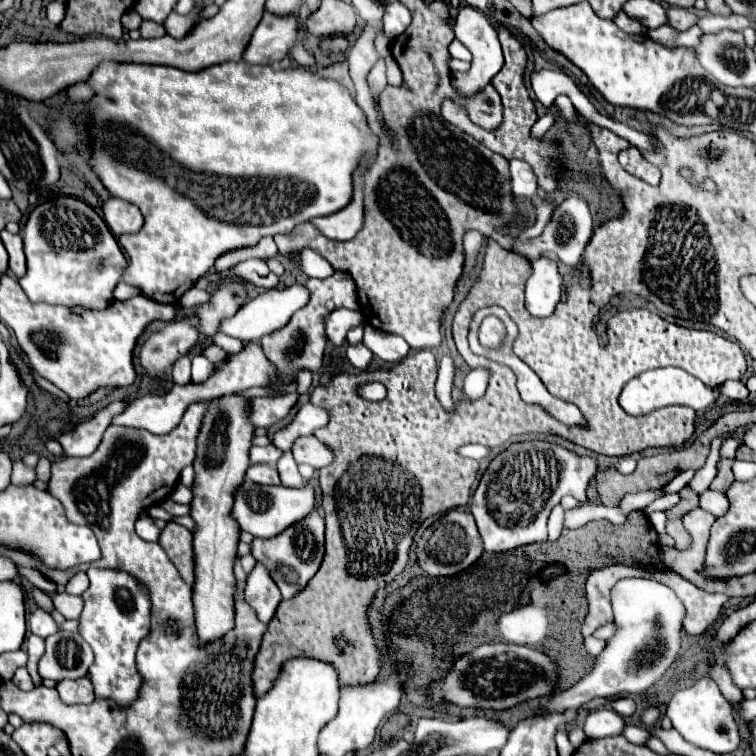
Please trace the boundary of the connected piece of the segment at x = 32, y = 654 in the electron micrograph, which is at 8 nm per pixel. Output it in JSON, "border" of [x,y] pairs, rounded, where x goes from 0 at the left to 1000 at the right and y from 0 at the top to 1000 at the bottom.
{"border":[[[41,839],[36,844],[36,885],[48,906],[56,906],[56,896],[50,890],[50,874],[60,861],[60,848],[54,843]]]}

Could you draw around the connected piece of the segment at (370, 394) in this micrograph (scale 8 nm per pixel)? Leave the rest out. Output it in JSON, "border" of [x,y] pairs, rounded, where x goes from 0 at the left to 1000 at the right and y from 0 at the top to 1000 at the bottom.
{"border":[[[489,507],[474,515],[474,520],[487,530],[503,530],[511,525],[511,512],[505,507]]]}

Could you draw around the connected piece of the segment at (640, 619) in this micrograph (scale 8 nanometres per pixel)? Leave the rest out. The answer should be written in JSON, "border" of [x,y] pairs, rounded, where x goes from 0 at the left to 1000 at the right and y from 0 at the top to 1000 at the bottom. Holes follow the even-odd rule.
{"border":[[[823,766],[810,779],[810,808],[812,808],[815,837],[802,848],[802,856],[788,869],[786,885],[775,890],[759,909],[735,919],[725,930],[725,935],[712,940],[709,946],[725,946],[746,938],[770,935],[786,922],[854,917],[894,874],[899,861],[899,837],[907,806],[889,779],[865,766]],[[852,858],[860,861],[873,858],[870,872],[862,874],[860,880],[852,880],[847,874]]]}

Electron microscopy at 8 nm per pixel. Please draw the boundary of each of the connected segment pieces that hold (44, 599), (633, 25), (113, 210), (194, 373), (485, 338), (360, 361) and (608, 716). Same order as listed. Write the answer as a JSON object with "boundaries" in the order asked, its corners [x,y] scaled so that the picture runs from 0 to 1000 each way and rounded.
{"boundaries":[[[[42,778],[40,786],[46,792],[50,802],[58,808],[67,810],[71,807],[69,792],[60,783],[49,778]]],[[[820,15],[817,17],[817,22],[812,25],[812,30],[823,38],[823,41],[828,41],[828,44],[854,44],[857,38],[852,36],[852,33],[847,33],[847,28],[844,25],[839,25],[839,22],[833,22],[833,20],[828,20],[825,15]]],[[[143,263],[135,271],[135,287],[146,306],[156,313],[164,308],[183,308],[190,298],[190,287],[185,276],[169,266],[161,263]]],[[[258,470],[253,476],[253,504],[258,508],[271,505],[280,495],[282,480],[267,470]]],[[[643,419],[635,430],[635,456],[640,462],[653,462],[659,464],[667,454],[667,446],[669,446],[669,433],[667,427],[659,422],[659,419]]],[[[479,454],[471,456],[471,459],[460,459],[460,478],[463,478],[463,483],[468,488],[484,491],[487,483],[489,483],[489,478],[492,478],[492,467]]],[[[788,938],[780,940],[772,956],[772,970],[778,978],[794,978],[794,975],[810,975],[823,972],[828,956],[825,951],[810,940],[810,938]]]]}

